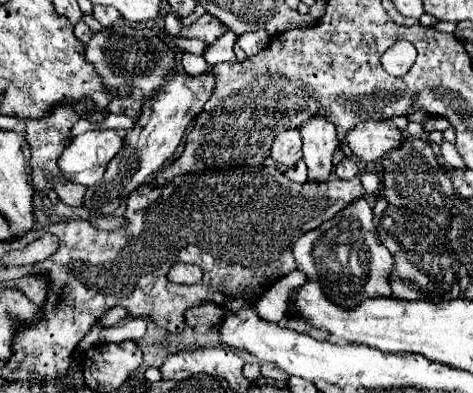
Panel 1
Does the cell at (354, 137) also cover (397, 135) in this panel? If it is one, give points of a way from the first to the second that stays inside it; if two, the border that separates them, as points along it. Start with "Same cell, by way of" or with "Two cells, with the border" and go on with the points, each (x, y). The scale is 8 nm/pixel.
Same cell, by way of (377, 132)

